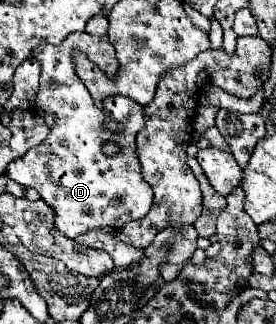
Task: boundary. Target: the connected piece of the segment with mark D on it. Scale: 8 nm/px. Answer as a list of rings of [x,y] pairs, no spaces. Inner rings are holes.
[[[73,32],[59,46],[37,46],[33,50],[33,56],[41,62],[41,86],[37,92],[34,111],[45,114],[49,136],[45,138],[45,142],[25,154],[25,186],[35,188],[41,200],[51,206],[51,210],[55,212],[55,228],[61,230],[61,234],[65,234],[67,238],[77,238],[79,234],[95,226],[121,228],[131,220],[143,218],[153,202],[153,190],[141,176],[141,166],[135,152],[135,138],[145,124],[143,106],[119,94],[105,98],[103,108],[109,110],[125,130],[121,134],[103,130],[103,108],[95,106],[89,90],[79,80],[79,76],[69,74],[69,52],[75,48],[87,52],[91,62],[107,72],[109,78],[113,78],[119,70],[115,48],[111,46],[107,36]],[[105,142],[115,142],[119,146],[119,154],[107,156],[101,150]]]

